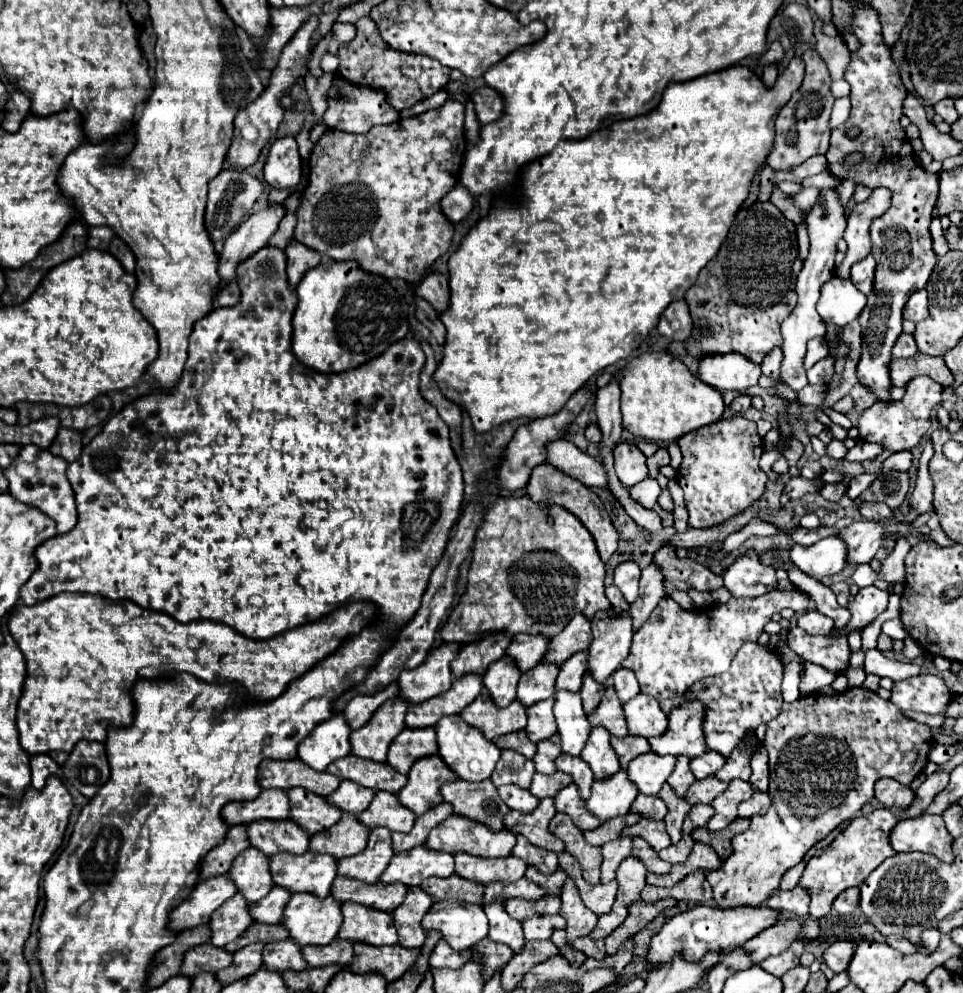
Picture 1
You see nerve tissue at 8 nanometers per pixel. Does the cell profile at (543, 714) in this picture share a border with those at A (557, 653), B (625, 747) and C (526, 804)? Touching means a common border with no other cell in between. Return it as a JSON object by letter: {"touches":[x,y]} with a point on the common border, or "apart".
{"A":"apart","B":"apart","C":"apart"}

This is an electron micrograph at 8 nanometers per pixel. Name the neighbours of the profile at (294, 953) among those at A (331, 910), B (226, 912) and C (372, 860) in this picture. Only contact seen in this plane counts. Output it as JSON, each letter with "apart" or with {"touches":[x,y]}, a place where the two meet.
{"A":{"touches":[295,941]},"B":"apart","C":"apart"}

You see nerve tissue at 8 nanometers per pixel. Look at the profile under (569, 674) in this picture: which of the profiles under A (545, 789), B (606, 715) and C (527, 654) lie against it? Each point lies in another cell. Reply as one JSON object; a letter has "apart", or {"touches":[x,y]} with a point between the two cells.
{"A":"apart","B":"apart","C":"apart"}

